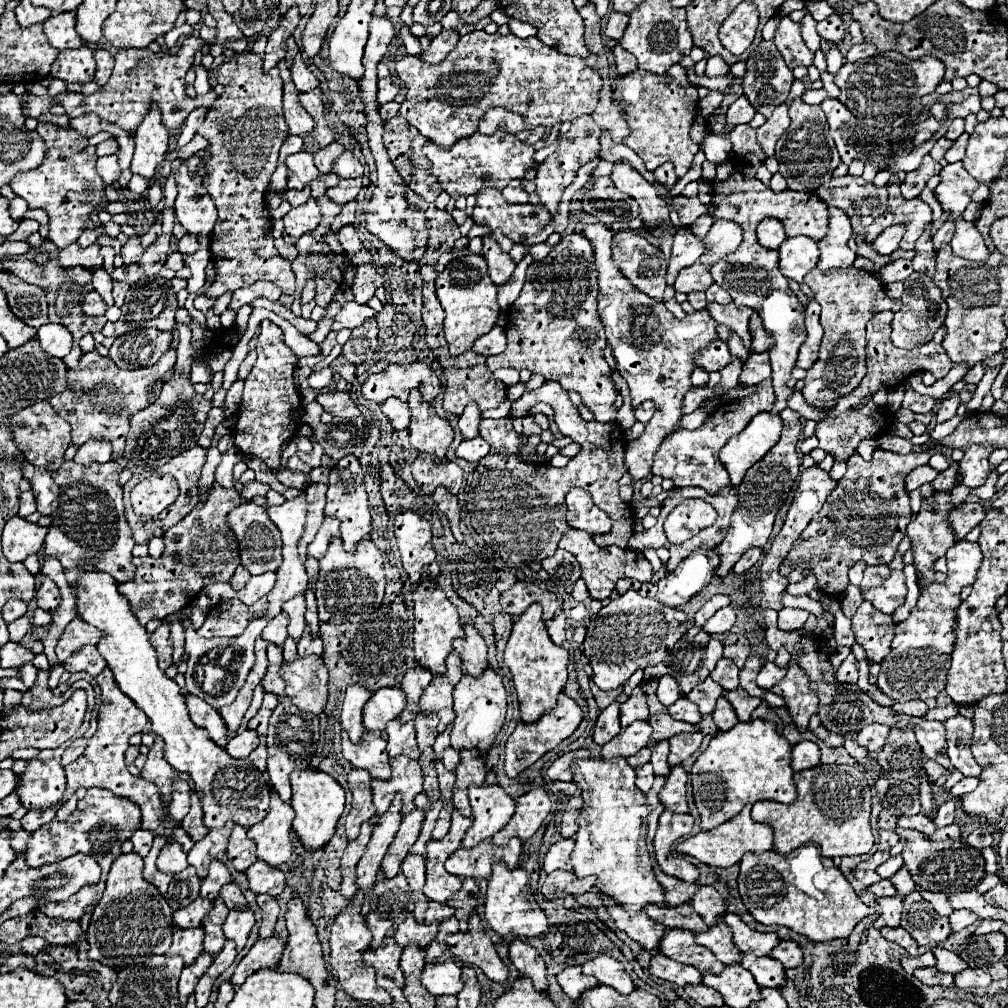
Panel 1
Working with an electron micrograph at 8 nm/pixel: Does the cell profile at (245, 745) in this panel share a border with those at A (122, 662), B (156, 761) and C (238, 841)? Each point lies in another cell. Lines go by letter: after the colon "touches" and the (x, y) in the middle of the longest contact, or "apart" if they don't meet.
A: touches (232, 756)
B: apart
C: apart

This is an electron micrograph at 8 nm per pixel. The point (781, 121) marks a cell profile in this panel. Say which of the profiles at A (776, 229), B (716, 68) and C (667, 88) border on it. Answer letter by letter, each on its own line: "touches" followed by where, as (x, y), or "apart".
A: apart
B: apart
C: apart

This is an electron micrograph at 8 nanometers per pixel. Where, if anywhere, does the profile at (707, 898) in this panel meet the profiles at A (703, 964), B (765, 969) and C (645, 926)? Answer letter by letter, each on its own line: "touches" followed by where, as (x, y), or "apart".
A: apart
B: apart
C: apart

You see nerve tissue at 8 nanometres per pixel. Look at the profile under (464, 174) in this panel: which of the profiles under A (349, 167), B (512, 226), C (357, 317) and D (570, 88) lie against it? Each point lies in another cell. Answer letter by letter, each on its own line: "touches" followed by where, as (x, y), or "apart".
A: apart
B: touches (489, 186)
C: apart
D: touches (454, 144)

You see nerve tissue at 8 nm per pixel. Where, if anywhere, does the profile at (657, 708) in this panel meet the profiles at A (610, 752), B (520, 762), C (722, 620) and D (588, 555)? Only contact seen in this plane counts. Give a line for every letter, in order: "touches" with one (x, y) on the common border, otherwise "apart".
A: touches (651, 730)
B: apart
C: apart
D: apart

